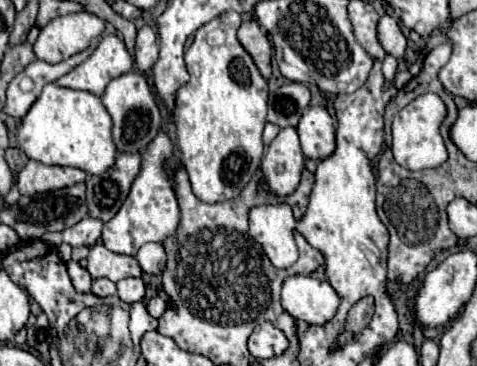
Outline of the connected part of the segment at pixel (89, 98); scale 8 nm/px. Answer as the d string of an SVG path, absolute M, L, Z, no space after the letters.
M53 82L45 86L41 96L21 118L17 146L31 160L83 168L87 174L103 174L111 168L117 154L111 140L111 116L107 116L101 100L91 92L61 88Z

